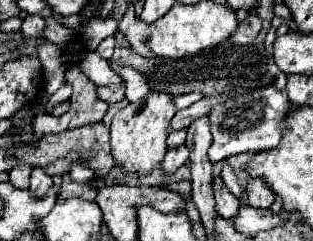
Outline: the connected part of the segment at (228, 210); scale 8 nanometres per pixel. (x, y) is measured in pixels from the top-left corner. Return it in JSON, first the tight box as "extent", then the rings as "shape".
{"extent":[212,177,240,219],"shape":[[[216,177],[212,181],[212,187],[214,187],[214,199],[216,199],[216,205],[218,205],[218,215],[224,217],[224,219],[232,219],[238,215],[238,209],[240,209],[240,201],[238,197],[234,197],[226,183],[222,181],[222,177]]]}

